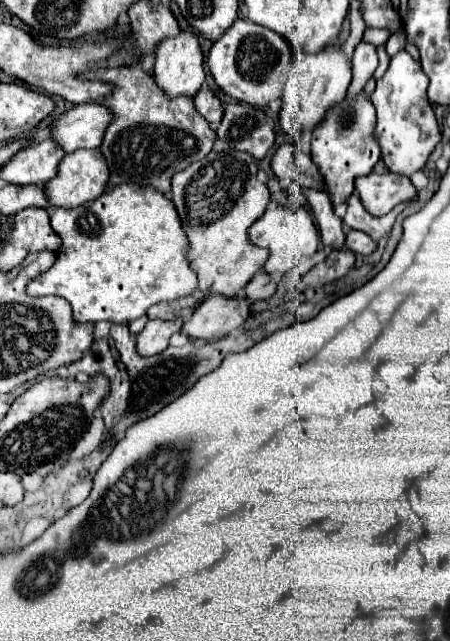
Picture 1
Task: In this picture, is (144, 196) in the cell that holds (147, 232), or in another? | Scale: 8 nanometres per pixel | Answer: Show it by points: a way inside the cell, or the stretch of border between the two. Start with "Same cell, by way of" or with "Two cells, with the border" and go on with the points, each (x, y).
Same cell, by way of (155, 208)

